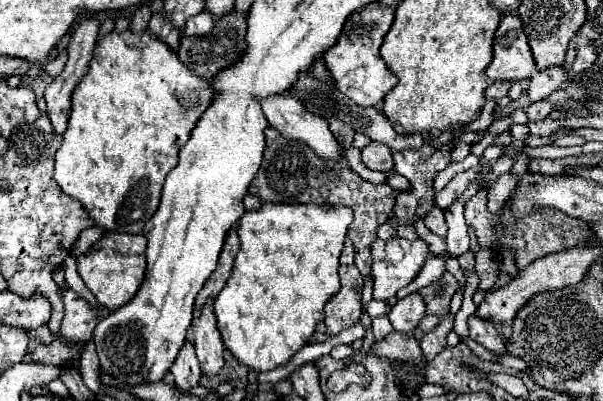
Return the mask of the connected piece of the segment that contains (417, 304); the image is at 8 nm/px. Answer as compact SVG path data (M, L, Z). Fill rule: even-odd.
M412 292L406 298L398 300L388 314L394 330L404 334L414 334L424 316L426 316L426 304L418 292Z

